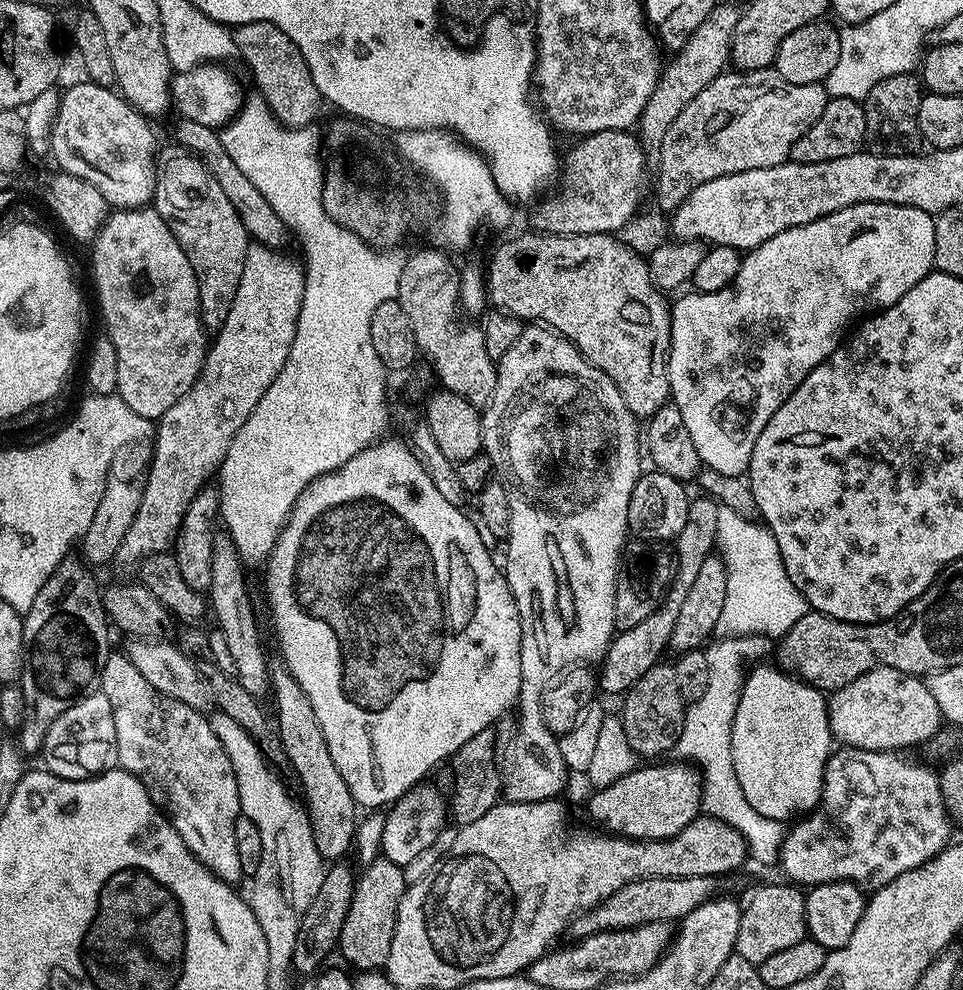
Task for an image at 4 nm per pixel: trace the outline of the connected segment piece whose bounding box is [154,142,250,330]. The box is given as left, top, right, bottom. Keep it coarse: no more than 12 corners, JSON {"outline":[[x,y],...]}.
{"outline":[[156,153],[154,207],[200,287],[205,327],[230,314],[250,247],[196,153]]}

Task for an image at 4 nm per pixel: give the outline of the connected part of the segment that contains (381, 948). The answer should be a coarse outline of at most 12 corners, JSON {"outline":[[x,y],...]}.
{"outline":[[373,860],[352,891],[338,945],[365,974],[385,967],[403,867]]}

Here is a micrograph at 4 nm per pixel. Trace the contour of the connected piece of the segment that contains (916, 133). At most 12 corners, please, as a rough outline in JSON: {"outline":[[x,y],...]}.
{"outline":[[894,74],[862,101],[871,151],[919,149],[921,77]]}

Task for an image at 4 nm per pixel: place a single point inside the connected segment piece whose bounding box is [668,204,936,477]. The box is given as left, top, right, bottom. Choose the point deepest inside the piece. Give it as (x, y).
(734, 356)

